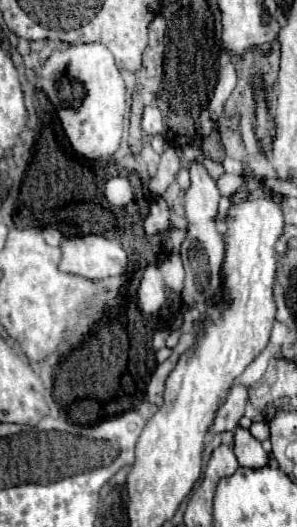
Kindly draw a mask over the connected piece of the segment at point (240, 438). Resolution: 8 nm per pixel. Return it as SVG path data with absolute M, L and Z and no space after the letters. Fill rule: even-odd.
M237 429L235 431L235 447L233 447L237 461L241 467L265 467L267 465L267 453L263 451L261 443L247 431Z

